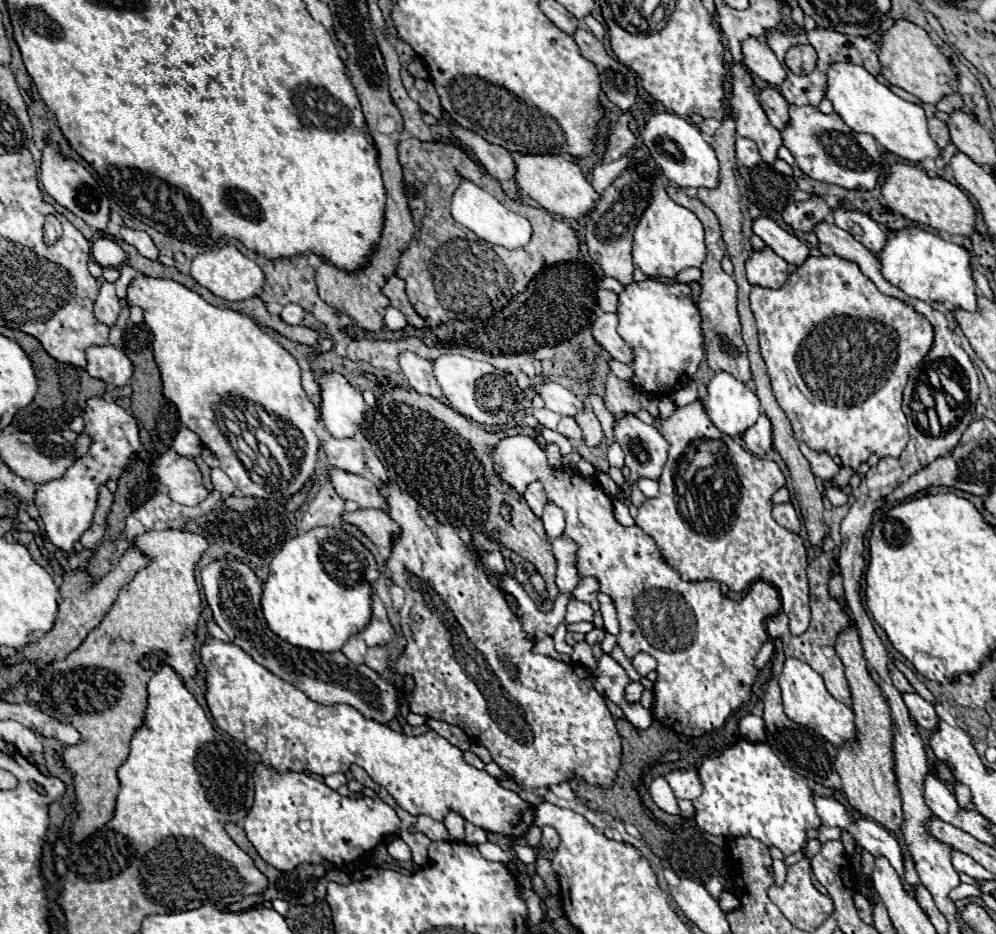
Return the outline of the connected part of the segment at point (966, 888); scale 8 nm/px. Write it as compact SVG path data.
M960 883L952 891L952 899L968 899L968 897L980 897L980 891L974 885L968 885L968 883Z

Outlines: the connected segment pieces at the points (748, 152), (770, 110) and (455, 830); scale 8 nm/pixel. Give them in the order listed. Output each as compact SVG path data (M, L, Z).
M738 137L736 139L736 159L738 159L740 165L744 165L748 169L756 167L758 161L760 161L760 155L758 155L756 145L752 141L744 139L744 137Z
M764 87L758 93L758 101L766 111L770 123L776 129L784 129L784 125L788 123L788 103L784 101L784 97L774 87Z
M450 811L444 817L444 825L446 825L446 829L454 841L464 841L464 817L460 813Z

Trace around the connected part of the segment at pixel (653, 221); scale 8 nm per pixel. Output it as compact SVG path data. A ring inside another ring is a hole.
M658 173L652 175L648 207L644 209L634 231L634 249L632 249L634 267L642 269L652 279L656 275L676 277L680 271L688 267L700 268L706 253L704 229L700 219L690 209L684 209L666 195L666 183L668 181L664 175Z

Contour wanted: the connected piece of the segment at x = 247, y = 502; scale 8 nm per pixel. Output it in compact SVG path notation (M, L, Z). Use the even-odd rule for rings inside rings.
M230 495L228 499L224 499L224 505L226 507L232 507L234 511L246 511L250 507L258 507L258 499L254 497L236 497L236 495Z

